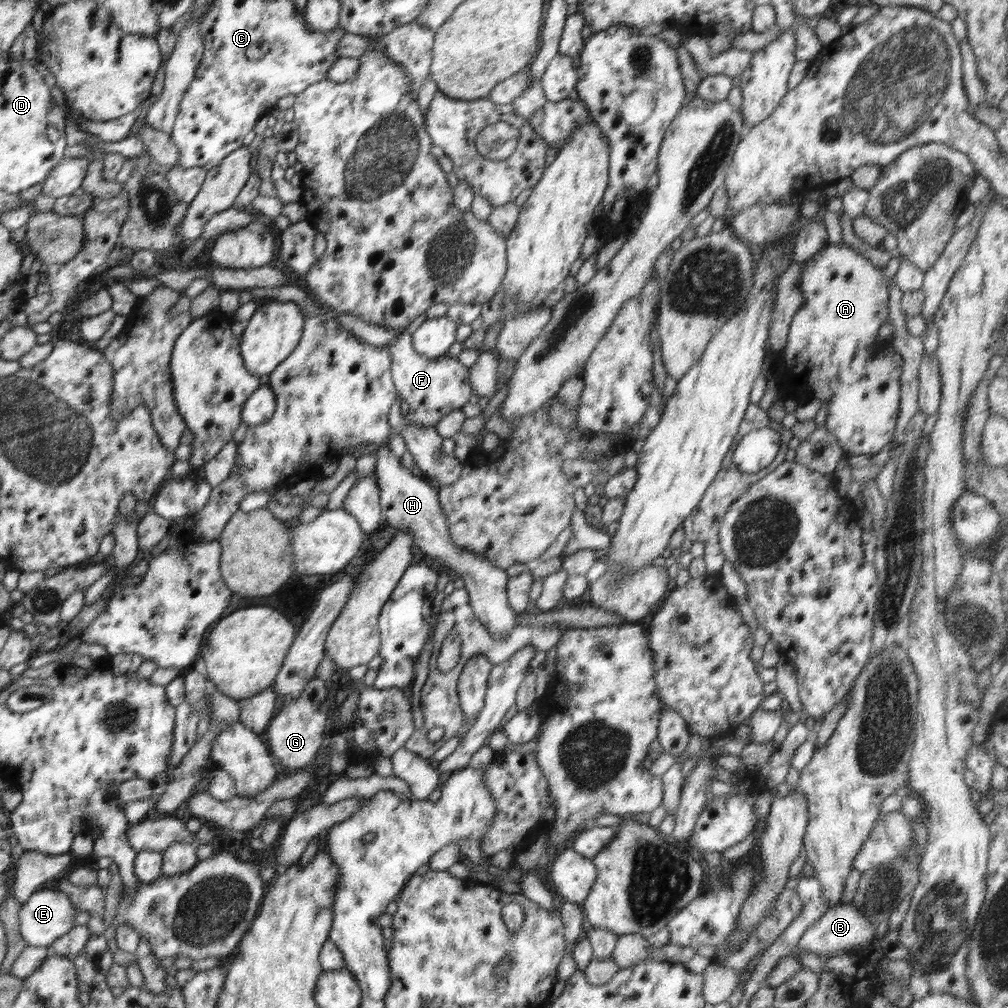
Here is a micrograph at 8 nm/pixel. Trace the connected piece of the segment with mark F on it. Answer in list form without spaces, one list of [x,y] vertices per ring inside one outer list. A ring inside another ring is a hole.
[[[426,314],[417,317],[407,328],[399,333],[388,348],[391,356],[391,375],[397,394],[402,402],[408,404],[408,414],[402,419],[402,425],[419,424],[419,426],[434,426],[450,412],[461,410],[472,393],[469,384],[469,371],[460,364],[458,358],[438,357],[428,358],[418,354],[413,349],[411,336],[425,322]]]

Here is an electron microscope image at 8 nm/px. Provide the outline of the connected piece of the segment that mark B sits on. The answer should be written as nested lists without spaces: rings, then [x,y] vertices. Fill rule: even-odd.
[[[840,903],[830,907],[798,941],[796,947],[800,947],[804,952],[816,953],[820,956],[828,955],[836,951],[853,949],[862,951],[875,936],[877,927],[870,924],[867,918],[851,903]]]

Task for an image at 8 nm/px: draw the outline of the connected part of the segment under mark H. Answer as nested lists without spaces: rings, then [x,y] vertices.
[[[387,445],[375,453],[378,460],[372,473],[376,473],[380,489],[380,508],[388,526],[412,533],[414,548],[419,558],[425,556],[432,560],[440,560],[444,568],[452,570],[454,578],[464,581],[473,613],[483,625],[486,625],[491,635],[497,639],[509,635],[509,632],[518,624],[517,612],[509,605],[507,599],[508,574],[502,570],[503,568],[492,565],[484,556],[458,550],[450,540],[446,516],[440,508],[437,490],[430,482],[412,475],[410,469],[403,467],[400,459],[391,454]]]

